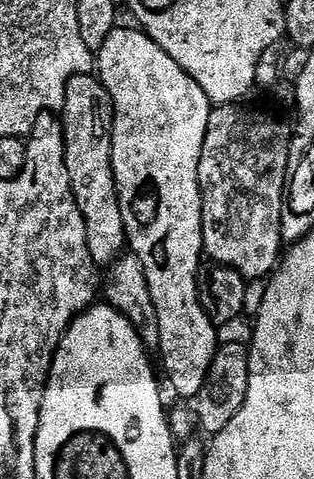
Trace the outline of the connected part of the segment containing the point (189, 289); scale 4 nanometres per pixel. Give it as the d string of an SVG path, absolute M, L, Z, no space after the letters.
M116 27L109 35L109 39L105 39L105 43L97 51L97 76L109 91L111 106L115 112L115 118L111 124L111 146L113 147L111 166L119 196L121 219L125 223L127 232L127 244L130 252L134 253L137 259L141 259L141 267L145 267L145 279L149 279L149 295L153 295L153 307L157 307L157 323L159 324L157 352L163 356L163 369L167 372L167 381L171 384L172 391L179 396L179 399L193 399L201 391L201 387L205 387L209 367L221 344L221 338L215 334L218 333L217 327L209 319L209 315L205 315L205 311L201 307L201 299L197 295L197 278L199 278L201 262L205 257L203 252L203 196L199 190L199 164L201 163L201 147L205 143L213 106L211 100L205 95L205 91L201 91L201 87L197 87L194 79L148 33L144 33L138 27L132 27L132 29Z

